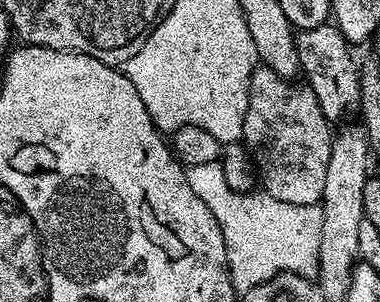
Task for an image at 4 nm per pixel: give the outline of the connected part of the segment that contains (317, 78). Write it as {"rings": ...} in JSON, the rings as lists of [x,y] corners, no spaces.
{"rings":[[[330,21],[316,25],[316,29],[304,29],[294,35],[294,55],[298,59],[301,78],[312,89],[312,93],[316,93],[316,101],[320,101],[320,113],[324,113],[331,125],[341,124],[341,119],[353,111],[355,114],[362,103],[363,76],[358,75],[358,67],[350,51],[351,44]]]}

